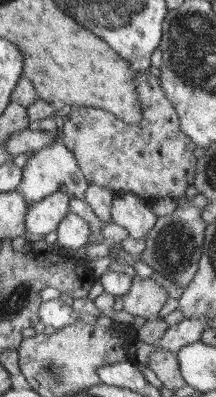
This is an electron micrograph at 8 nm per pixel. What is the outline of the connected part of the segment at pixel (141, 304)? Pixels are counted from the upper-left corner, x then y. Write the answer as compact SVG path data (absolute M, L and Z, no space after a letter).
M136 275L130 290L122 296L123 309L134 317L152 318L158 316L168 297L166 290L153 278Z

